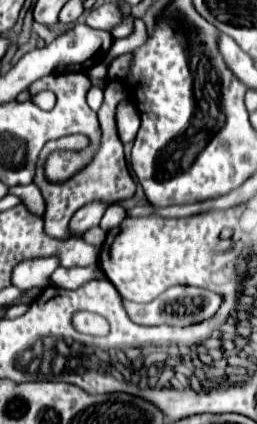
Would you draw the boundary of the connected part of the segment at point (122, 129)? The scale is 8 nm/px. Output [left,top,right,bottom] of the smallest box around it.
[116,100,140,144]

